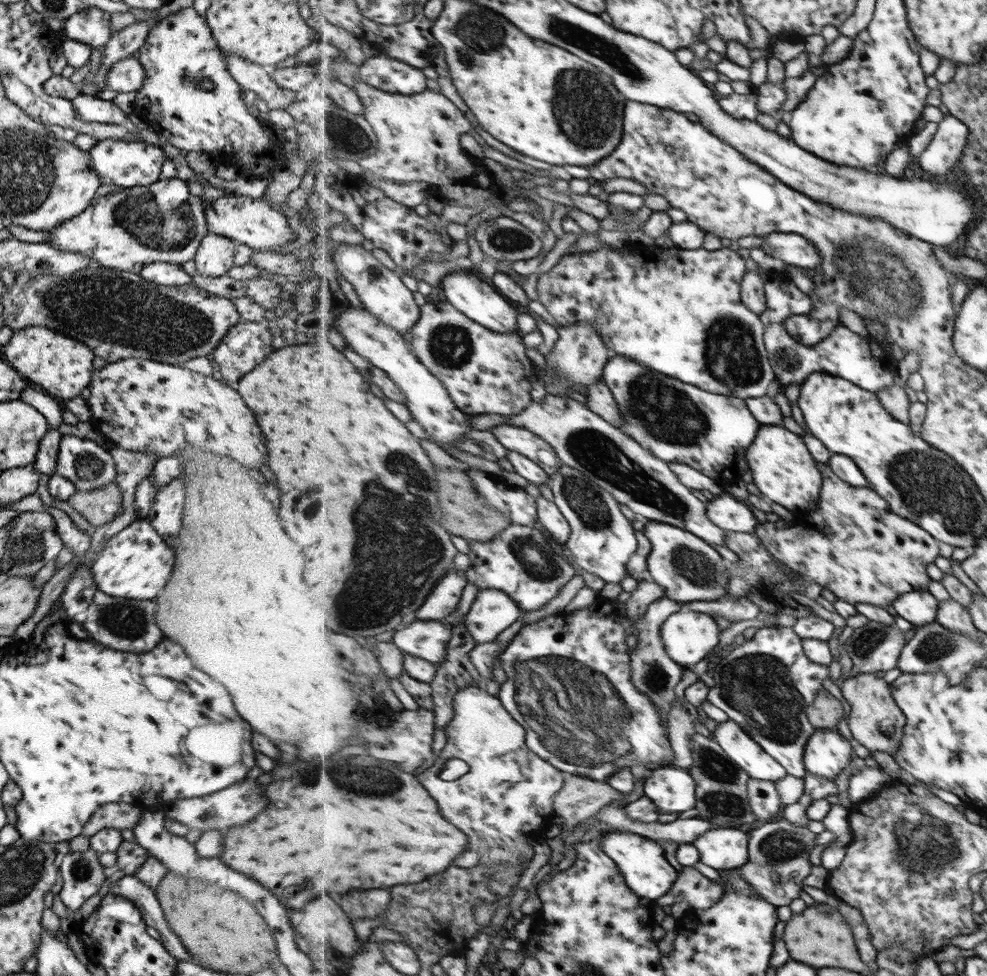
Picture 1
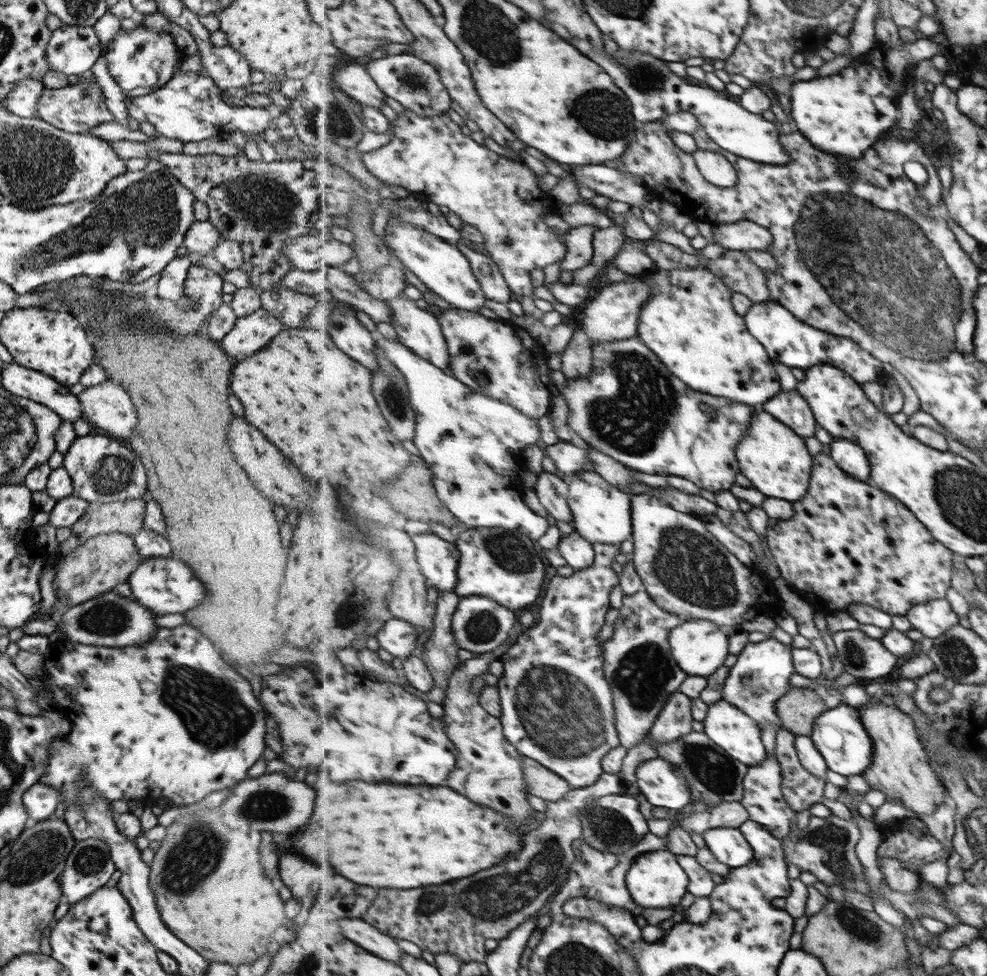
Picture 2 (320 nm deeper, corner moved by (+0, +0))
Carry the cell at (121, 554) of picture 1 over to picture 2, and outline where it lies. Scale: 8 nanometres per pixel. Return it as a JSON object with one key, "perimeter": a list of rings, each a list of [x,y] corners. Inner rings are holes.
{"perimeter":[[[140,558],[139,564],[131,572],[126,582],[135,597],[135,601],[143,604],[155,614],[175,614],[191,610],[193,604],[201,604],[206,594],[200,580],[195,580],[193,572],[183,561],[167,558]]]}

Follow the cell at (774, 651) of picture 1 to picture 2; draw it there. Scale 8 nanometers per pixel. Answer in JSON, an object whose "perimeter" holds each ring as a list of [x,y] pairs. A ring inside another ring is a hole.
{"perimeter":[[[773,636],[759,643],[748,642],[739,654],[739,662],[730,667],[731,672],[724,686],[722,699],[743,709],[743,712],[758,721],[761,728],[766,727],[767,723],[773,723],[774,727],[781,730],[784,726],[778,715],[777,702],[793,688],[793,674],[797,673],[797,669],[794,667],[793,652],[794,648],[791,644],[783,644]]]}

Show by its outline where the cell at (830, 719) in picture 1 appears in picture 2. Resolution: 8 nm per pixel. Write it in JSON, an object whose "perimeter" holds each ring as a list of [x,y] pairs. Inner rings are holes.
{"perimeter":[[[795,687],[777,702],[777,711],[785,729],[796,735],[811,736],[818,718],[827,711],[826,701],[809,687]]]}

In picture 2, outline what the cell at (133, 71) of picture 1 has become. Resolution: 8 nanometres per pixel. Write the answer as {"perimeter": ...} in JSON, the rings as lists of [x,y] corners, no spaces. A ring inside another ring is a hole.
{"perimeter":[[[139,23],[131,32],[117,32],[104,52],[109,77],[115,80],[120,89],[126,91],[143,87],[161,88],[174,76],[175,64],[179,59],[179,50],[171,36],[149,32]]]}

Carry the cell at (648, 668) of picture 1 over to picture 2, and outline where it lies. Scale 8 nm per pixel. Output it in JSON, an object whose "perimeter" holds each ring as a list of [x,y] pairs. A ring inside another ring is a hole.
{"perimeter":[[[645,588],[633,596],[624,597],[622,607],[619,610],[620,615],[613,624],[612,637],[604,642],[605,671],[606,679],[610,681],[610,687],[614,691],[618,733],[622,746],[629,750],[642,744],[641,740],[650,734],[663,707],[666,706],[671,695],[680,690],[683,682],[689,678],[689,674],[678,665],[678,660],[675,660],[670,645],[671,631],[684,624],[683,618],[661,608]]]}

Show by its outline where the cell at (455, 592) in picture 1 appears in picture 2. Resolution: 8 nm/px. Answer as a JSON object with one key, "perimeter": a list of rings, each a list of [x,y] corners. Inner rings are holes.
{"perimeter":[[[433,533],[416,534],[412,540],[428,586],[435,586],[438,592],[454,591],[458,586],[461,559],[458,546]]]}

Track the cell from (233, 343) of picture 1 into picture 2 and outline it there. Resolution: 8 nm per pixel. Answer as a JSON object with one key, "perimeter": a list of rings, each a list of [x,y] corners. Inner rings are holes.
{"perimeter":[[[257,309],[236,318],[229,332],[219,341],[223,352],[237,361],[255,354],[263,348],[284,326],[270,312]]]}

